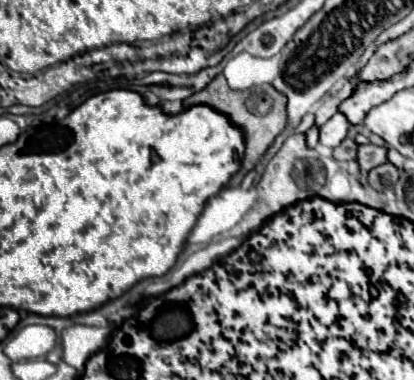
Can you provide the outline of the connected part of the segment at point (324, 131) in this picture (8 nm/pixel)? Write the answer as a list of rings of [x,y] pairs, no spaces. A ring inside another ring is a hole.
[[[335,113],[325,125],[321,125],[319,141],[327,147],[337,147],[347,137],[347,129],[351,123],[347,123],[347,117],[343,113]]]

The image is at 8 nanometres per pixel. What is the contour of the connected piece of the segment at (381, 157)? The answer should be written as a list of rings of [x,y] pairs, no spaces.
[[[361,145],[361,147],[359,147],[359,157],[357,157],[357,159],[359,159],[359,165],[361,165],[361,181],[365,183],[367,171],[387,161],[387,157],[385,157],[385,147]]]

